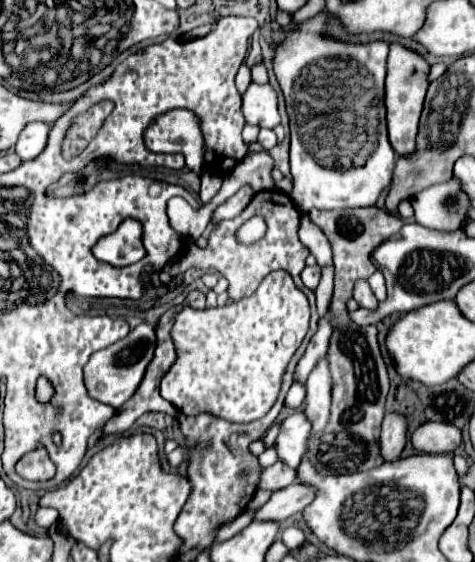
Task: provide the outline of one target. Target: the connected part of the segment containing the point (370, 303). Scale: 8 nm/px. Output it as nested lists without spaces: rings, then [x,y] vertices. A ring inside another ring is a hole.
[[[364,279],[356,281],[354,291],[352,291],[352,297],[356,299],[356,303],[358,303],[360,307],[366,307],[366,309],[376,309],[376,305],[378,305],[376,297],[372,295],[372,289],[368,287],[368,283],[366,283]]]

